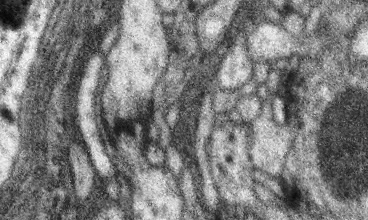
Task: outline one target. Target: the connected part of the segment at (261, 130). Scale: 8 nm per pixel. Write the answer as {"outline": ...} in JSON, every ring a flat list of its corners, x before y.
{"outline":[[267,104,261,106,260,114,247,125,251,131,247,157,251,159,253,170,279,178,287,150,291,148,293,129,287,123,279,125,267,116]]}

